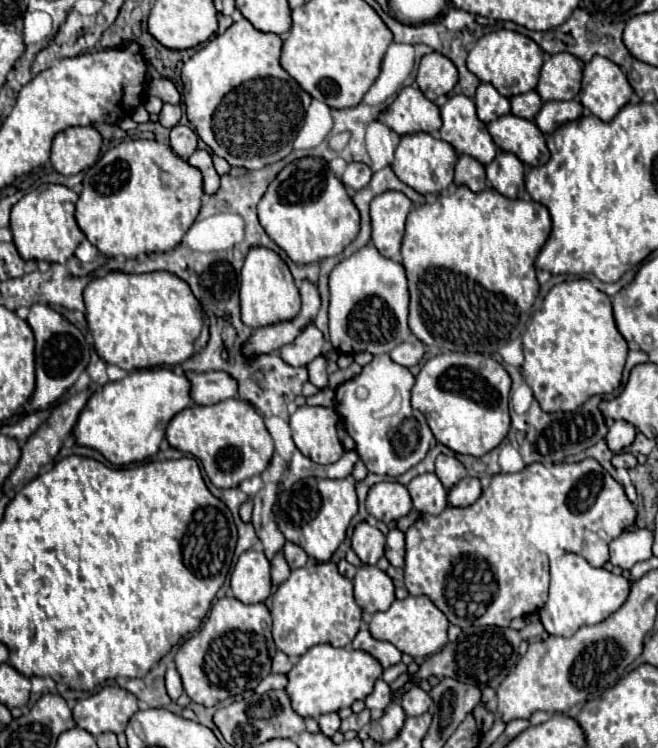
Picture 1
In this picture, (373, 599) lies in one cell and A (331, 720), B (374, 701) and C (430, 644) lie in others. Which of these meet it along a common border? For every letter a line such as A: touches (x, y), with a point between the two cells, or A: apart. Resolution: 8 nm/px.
A: apart
B: apart
C: touches (383, 610)

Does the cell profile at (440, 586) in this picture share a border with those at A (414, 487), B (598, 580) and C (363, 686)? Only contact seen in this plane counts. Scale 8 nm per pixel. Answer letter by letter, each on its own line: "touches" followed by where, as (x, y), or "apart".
A: touches (434, 514)
B: touches (583, 557)
C: apart

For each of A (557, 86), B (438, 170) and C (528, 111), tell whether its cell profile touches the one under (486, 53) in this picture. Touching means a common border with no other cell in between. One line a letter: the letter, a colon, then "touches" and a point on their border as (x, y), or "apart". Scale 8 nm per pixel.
A: touches (539, 72)
B: apart
C: touches (521, 93)

